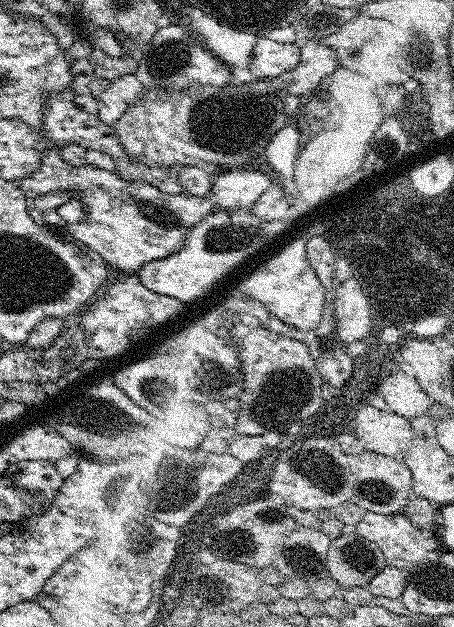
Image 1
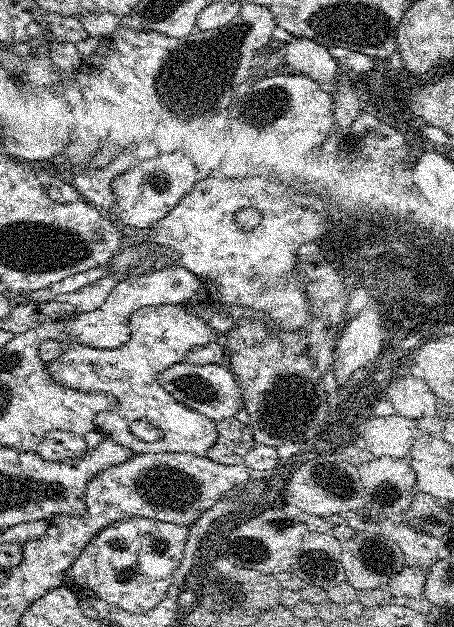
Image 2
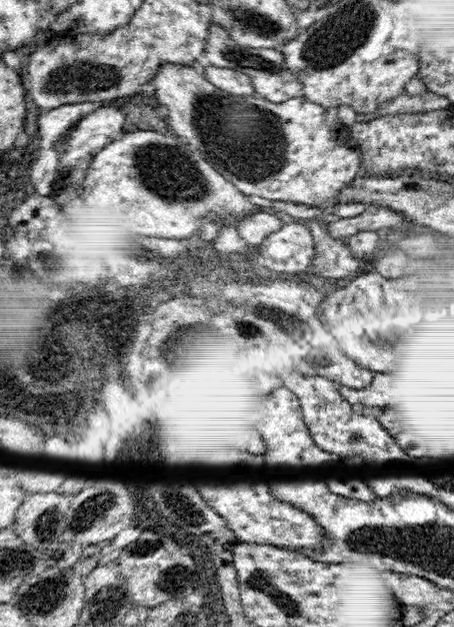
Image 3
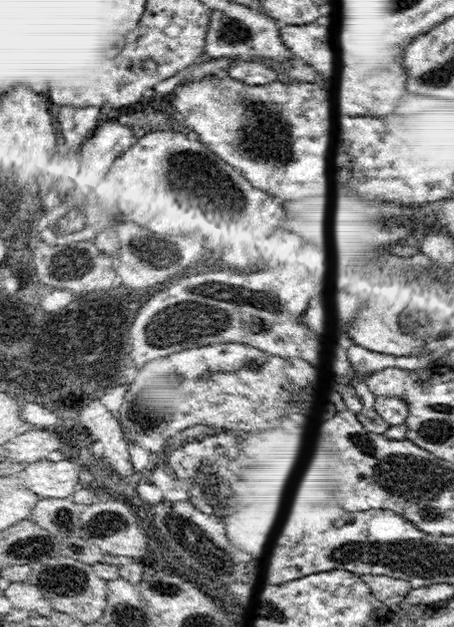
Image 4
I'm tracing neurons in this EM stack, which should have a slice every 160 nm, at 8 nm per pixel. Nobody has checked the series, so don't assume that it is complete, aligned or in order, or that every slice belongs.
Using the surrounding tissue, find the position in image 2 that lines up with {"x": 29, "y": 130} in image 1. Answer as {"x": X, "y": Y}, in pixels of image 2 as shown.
{"x": 0, "y": 89}

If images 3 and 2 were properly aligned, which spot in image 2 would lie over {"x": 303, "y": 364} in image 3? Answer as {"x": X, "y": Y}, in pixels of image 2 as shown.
{"x": 132, "y": 287}

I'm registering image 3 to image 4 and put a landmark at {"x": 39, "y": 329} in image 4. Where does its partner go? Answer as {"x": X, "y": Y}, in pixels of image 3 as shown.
{"x": 47, "y": 343}

